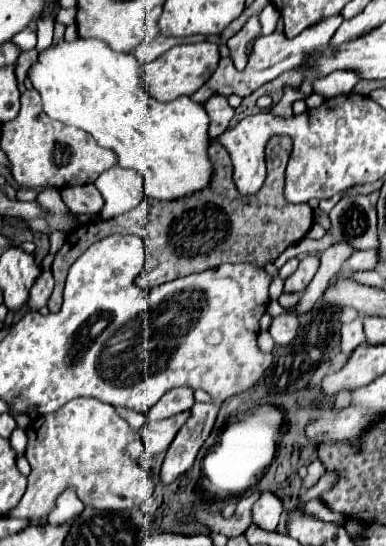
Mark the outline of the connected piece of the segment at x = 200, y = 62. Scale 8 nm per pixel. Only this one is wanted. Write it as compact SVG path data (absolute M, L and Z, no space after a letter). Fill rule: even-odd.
M202 41L202 43L176 45L170 51L166 51L164 55L160 55L156 61L150 61L144 65L146 89L158 101L172 101L180 95L192 95L216 71L218 61L220 61L220 51L218 51L216 43Z

